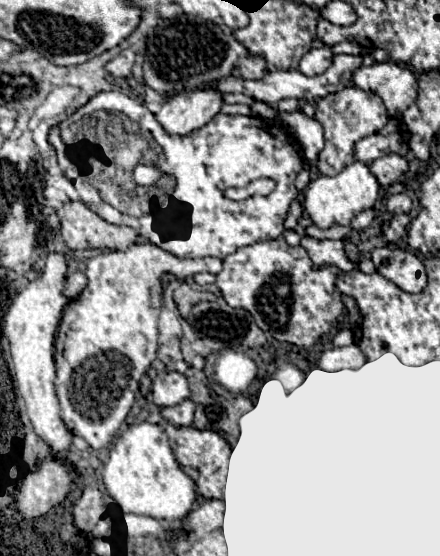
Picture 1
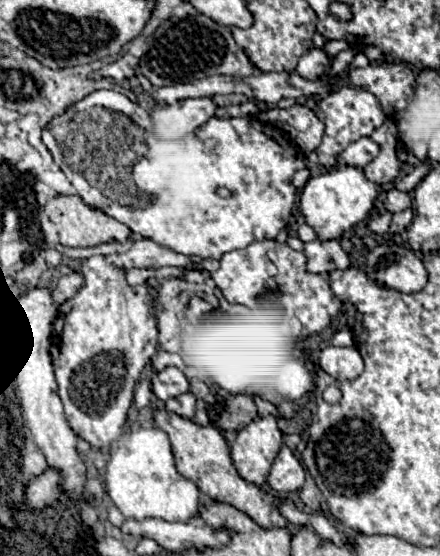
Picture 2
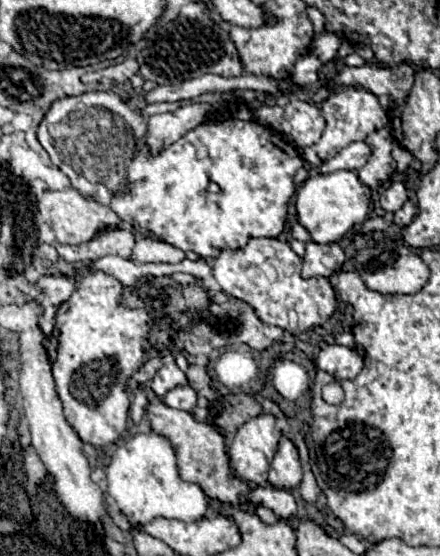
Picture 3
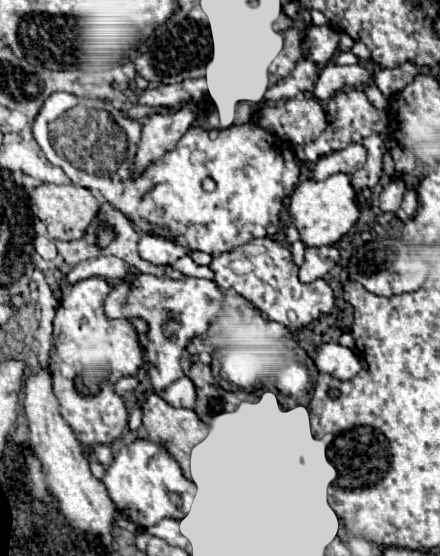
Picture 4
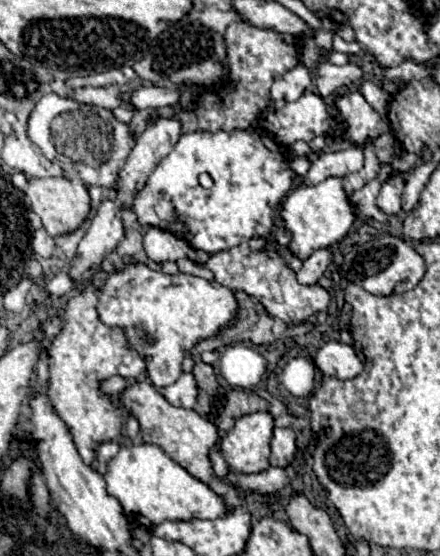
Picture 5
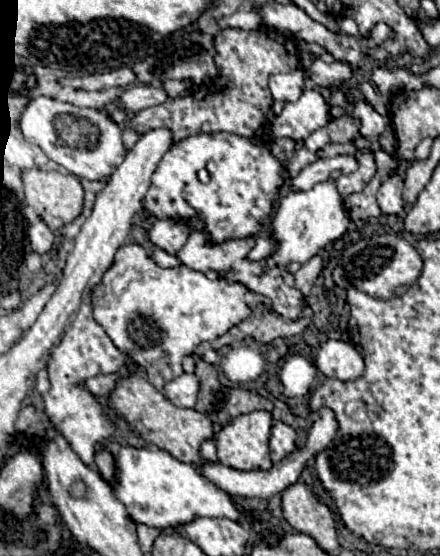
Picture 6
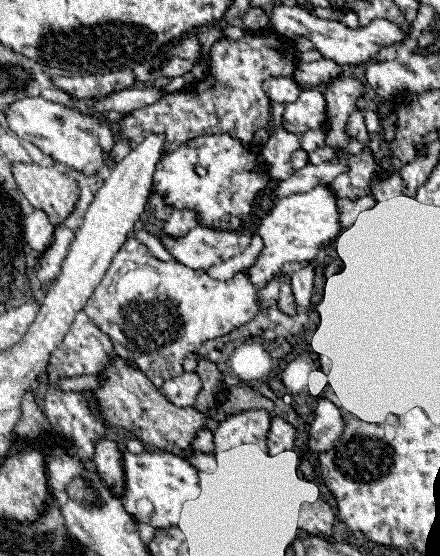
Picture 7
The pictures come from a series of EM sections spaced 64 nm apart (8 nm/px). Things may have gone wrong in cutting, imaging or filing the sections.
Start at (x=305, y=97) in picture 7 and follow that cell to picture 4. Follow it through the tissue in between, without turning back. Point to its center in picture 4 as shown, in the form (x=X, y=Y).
(x=302, y=121)

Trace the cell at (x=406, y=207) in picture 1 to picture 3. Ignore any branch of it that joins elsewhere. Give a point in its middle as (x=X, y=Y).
(x=393, y=199)

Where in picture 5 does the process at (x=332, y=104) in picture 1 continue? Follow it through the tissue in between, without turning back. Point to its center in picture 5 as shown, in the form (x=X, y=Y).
(x=361, y=122)

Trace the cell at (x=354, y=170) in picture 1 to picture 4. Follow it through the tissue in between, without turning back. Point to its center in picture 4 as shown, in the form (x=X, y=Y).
(x=324, y=212)

